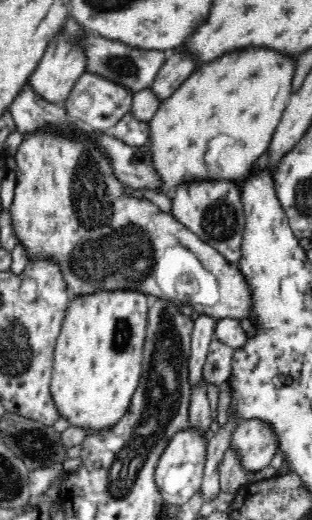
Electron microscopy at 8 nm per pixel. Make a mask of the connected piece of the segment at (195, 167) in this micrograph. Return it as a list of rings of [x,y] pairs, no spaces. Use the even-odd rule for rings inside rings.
[[[259,48],[259,50],[241,50],[241,52],[231,52],[231,54],[225,54],[221,56],[219,60],[199,68],[195,74],[191,74],[189,78],[186,78],[184,82],[165,100],[160,102],[157,112],[153,115],[153,118],[149,122],[149,139],[151,144],[148,144],[149,151],[151,151],[152,163],[155,172],[158,174],[160,180],[160,192],[167,196],[172,195],[177,186],[181,186],[183,182],[191,182],[191,180],[233,180],[241,181],[251,170],[252,165],[257,161],[263,153],[268,151],[273,133],[279,124],[283,111],[286,109],[291,95],[294,94],[292,88],[292,80],[296,74],[296,58],[294,56],[283,55],[279,51],[269,50],[269,48]],[[215,138],[231,138],[233,140],[233,146],[223,150],[219,148],[219,142],[215,144],[213,140]]]

